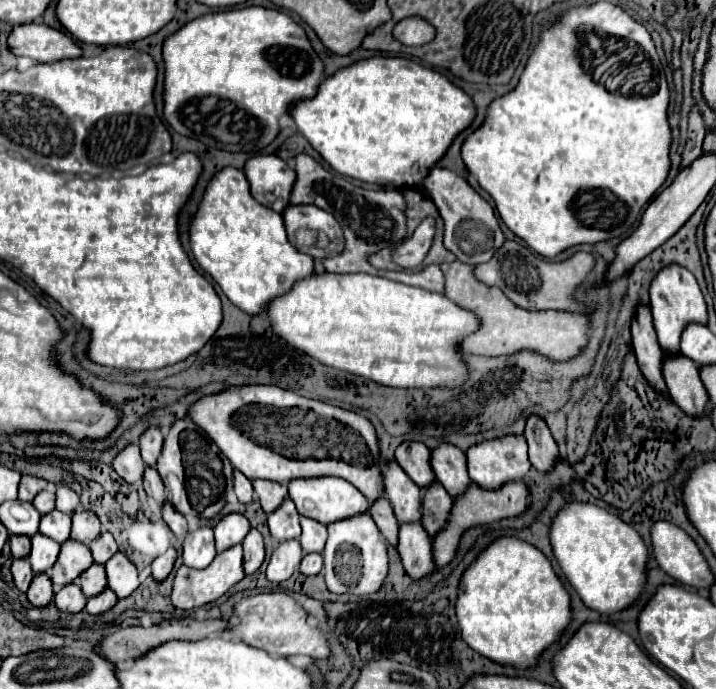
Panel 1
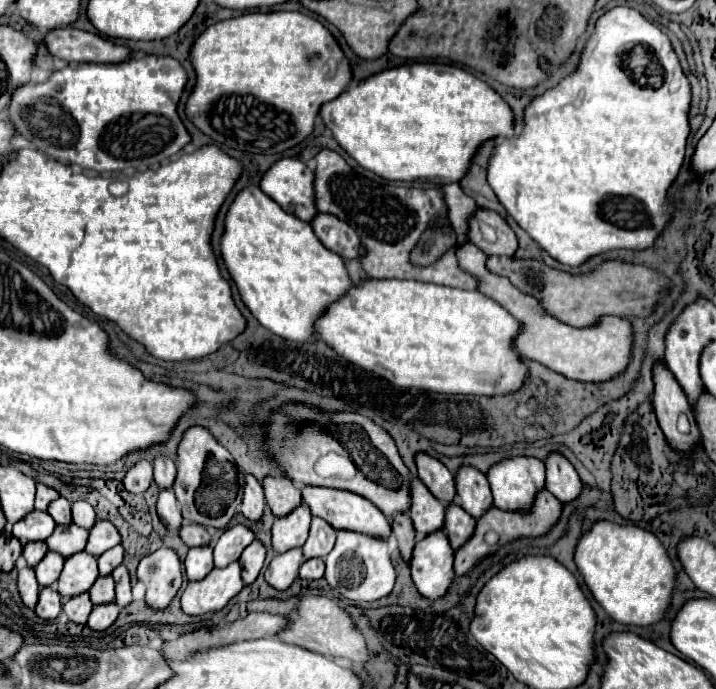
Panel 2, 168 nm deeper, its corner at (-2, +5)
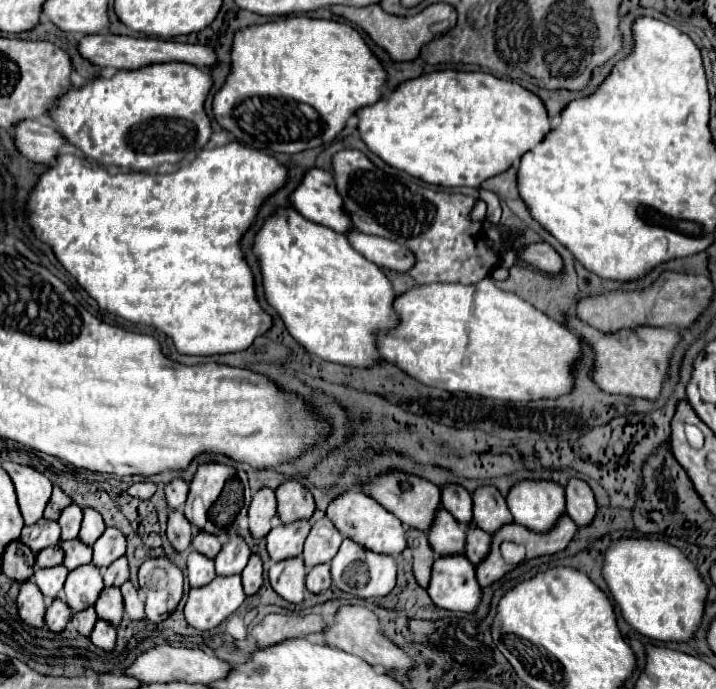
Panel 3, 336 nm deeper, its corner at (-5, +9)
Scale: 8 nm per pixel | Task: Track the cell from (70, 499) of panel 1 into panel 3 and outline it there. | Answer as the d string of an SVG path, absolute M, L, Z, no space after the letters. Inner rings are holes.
M86 508L84 510L84 524L80 528L80 534L78 534L78 540L84 542L86 546L92 546L106 530L106 524L102 520L102 516L98 512L92 512L92 508Z

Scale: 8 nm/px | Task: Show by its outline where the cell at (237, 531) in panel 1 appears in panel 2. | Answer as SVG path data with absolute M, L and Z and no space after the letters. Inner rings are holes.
M235 524L227 528L215 544L215 552L213 552L215 566L223 568L225 564L231 564L233 560L237 560L245 550L245 546L249 546L253 540L255 540L255 534L251 532L251 528L243 524Z

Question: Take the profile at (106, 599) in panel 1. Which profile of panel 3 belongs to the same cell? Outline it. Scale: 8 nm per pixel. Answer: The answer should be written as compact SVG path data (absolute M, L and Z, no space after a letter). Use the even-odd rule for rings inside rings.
M98 620L92 634L90 634L90 640L96 648L100 648L104 652L112 652L116 646L116 630L112 628L112 624Z

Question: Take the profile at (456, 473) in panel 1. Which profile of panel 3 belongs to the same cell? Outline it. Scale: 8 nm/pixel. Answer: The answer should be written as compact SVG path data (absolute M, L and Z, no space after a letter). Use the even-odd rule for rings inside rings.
M492 486L478 488L472 500L474 500L474 524L484 532L494 534L502 526L514 522L504 496L496 488Z

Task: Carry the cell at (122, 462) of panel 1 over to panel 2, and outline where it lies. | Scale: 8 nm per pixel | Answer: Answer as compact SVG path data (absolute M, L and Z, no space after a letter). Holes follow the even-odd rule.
M139 460L135 466L131 466L123 478L123 486L133 494L143 494L153 480L153 468L151 462Z

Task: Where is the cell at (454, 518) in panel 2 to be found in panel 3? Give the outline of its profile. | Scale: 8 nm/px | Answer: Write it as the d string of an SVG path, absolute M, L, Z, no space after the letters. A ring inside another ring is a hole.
M472 524L472 528L468 528L466 532L468 532L468 538L466 538L466 558L474 566L478 566L490 552L492 536L486 534L484 530L480 530L476 524Z

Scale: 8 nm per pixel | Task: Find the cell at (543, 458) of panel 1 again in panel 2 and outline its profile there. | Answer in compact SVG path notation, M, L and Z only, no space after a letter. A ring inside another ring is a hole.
M549 452L545 464L545 488L561 502L571 502L581 492L581 480L573 464L561 452Z

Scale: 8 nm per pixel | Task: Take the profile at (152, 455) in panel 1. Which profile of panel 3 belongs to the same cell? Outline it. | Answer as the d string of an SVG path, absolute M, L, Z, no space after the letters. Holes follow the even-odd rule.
M176 478L166 486L166 502L170 510L180 510L186 504L186 498L188 498L188 484L182 478Z

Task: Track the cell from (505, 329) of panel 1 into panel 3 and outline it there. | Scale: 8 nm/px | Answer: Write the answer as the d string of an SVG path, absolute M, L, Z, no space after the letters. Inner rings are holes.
M568 316L566 324L578 336L586 338L592 344L592 348L596 350L594 380L598 382L598 386L604 392L624 394L624 396L632 396L632 398L646 398L646 400L656 400L660 396L660 390L668 378L670 356L680 342L678 330L642 326L642 328L636 328L636 332L626 330L626 332L618 332L618 334L604 334L604 332L596 332L590 326L584 326L574 316Z

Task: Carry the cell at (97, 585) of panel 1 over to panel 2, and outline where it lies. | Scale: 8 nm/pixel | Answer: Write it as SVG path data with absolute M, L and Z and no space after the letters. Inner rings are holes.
M99 576L93 582L93 586L89 590L89 596L91 596L93 604L113 602L115 600L115 582L113 582L113 576Z

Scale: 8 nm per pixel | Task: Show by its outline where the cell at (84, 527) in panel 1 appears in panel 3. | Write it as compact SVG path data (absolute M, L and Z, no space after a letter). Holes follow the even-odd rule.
M106 528L104 536L100 536L100 540L96 540L96 544L92 548L94 548L92 564L96 568L106 568L114 560L118 560L126 554L126 540L124 540L124 534L120 530Z

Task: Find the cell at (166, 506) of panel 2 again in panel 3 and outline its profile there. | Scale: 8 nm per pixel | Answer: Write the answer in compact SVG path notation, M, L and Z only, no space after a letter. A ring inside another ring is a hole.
M170 512L168 518L168 540L172 544L172 548L178 554L186 554L190 550L190 542L192 542L192 526L188 524L188 520L184 518L182 512Z

